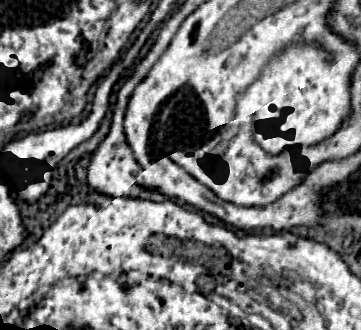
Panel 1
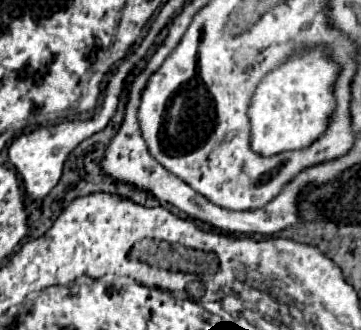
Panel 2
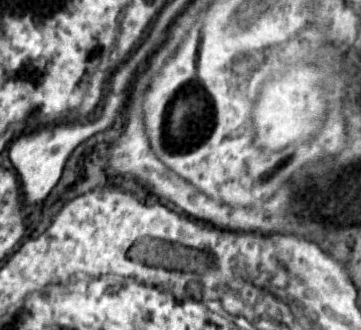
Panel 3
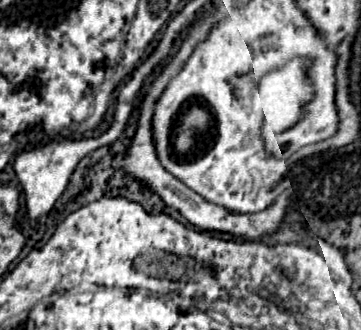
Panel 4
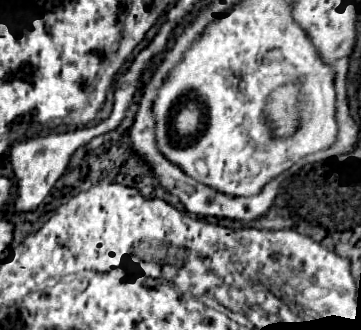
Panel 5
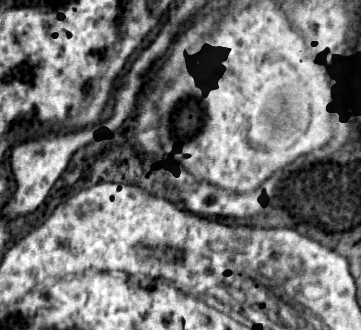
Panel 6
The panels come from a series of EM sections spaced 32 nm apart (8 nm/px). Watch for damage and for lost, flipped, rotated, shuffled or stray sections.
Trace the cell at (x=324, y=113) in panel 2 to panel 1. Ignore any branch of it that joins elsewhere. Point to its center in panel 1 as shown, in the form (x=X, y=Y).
(x=308, y=93)

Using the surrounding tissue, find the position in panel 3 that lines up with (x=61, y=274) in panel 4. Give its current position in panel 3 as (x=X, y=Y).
(x=56, y=262)

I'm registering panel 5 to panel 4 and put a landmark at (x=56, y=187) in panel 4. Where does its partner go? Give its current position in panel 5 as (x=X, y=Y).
(x=51, y=175)

